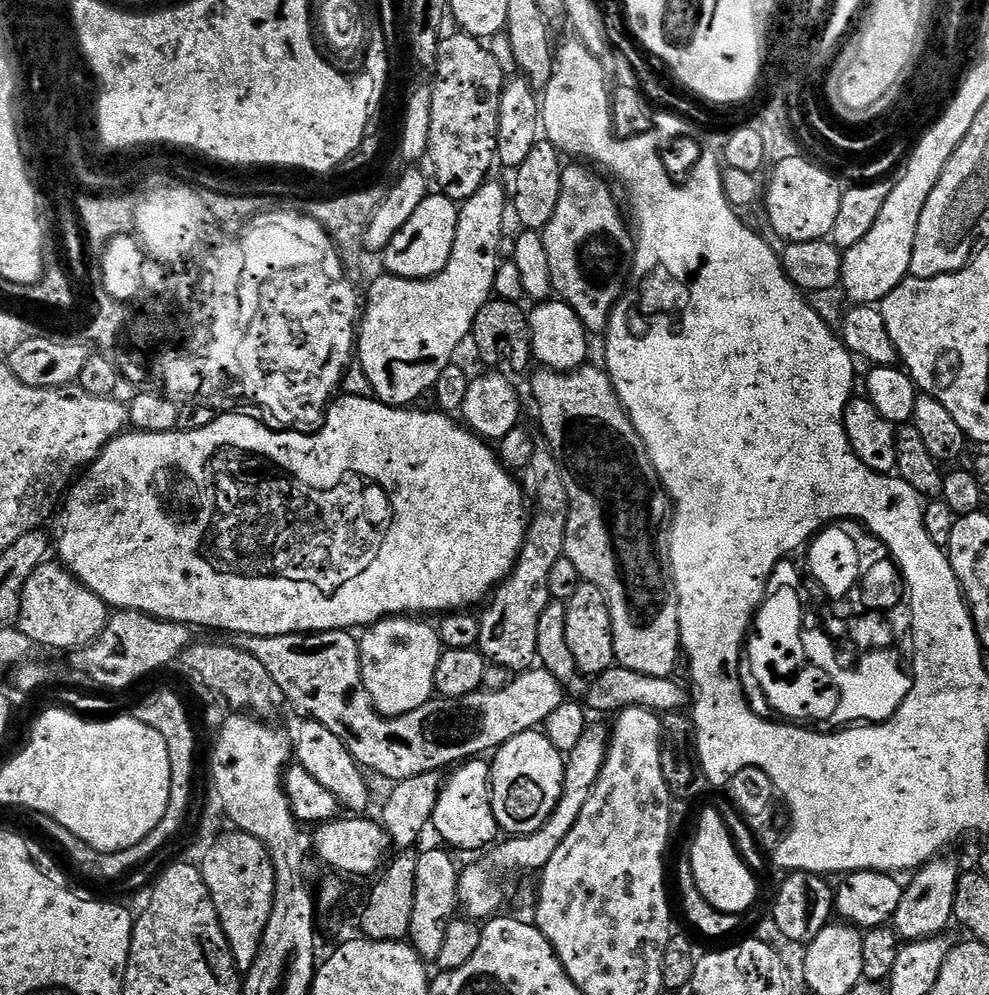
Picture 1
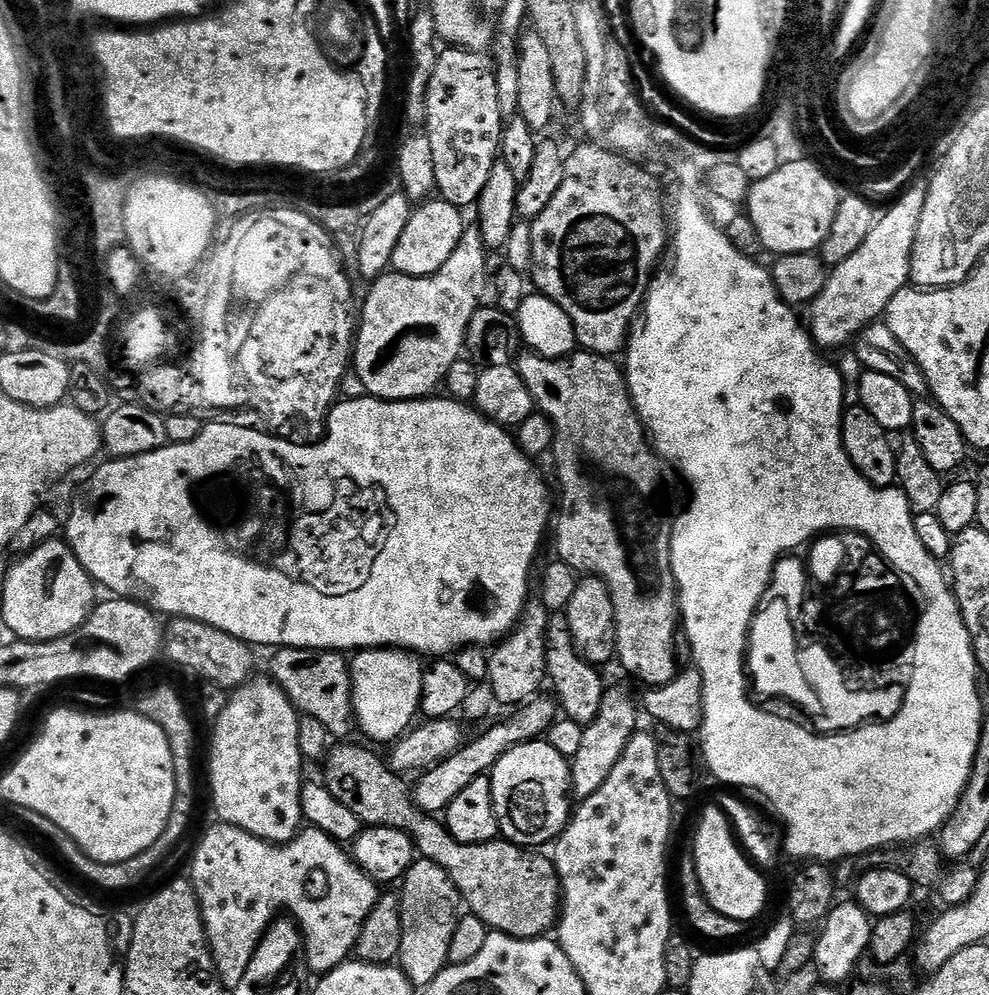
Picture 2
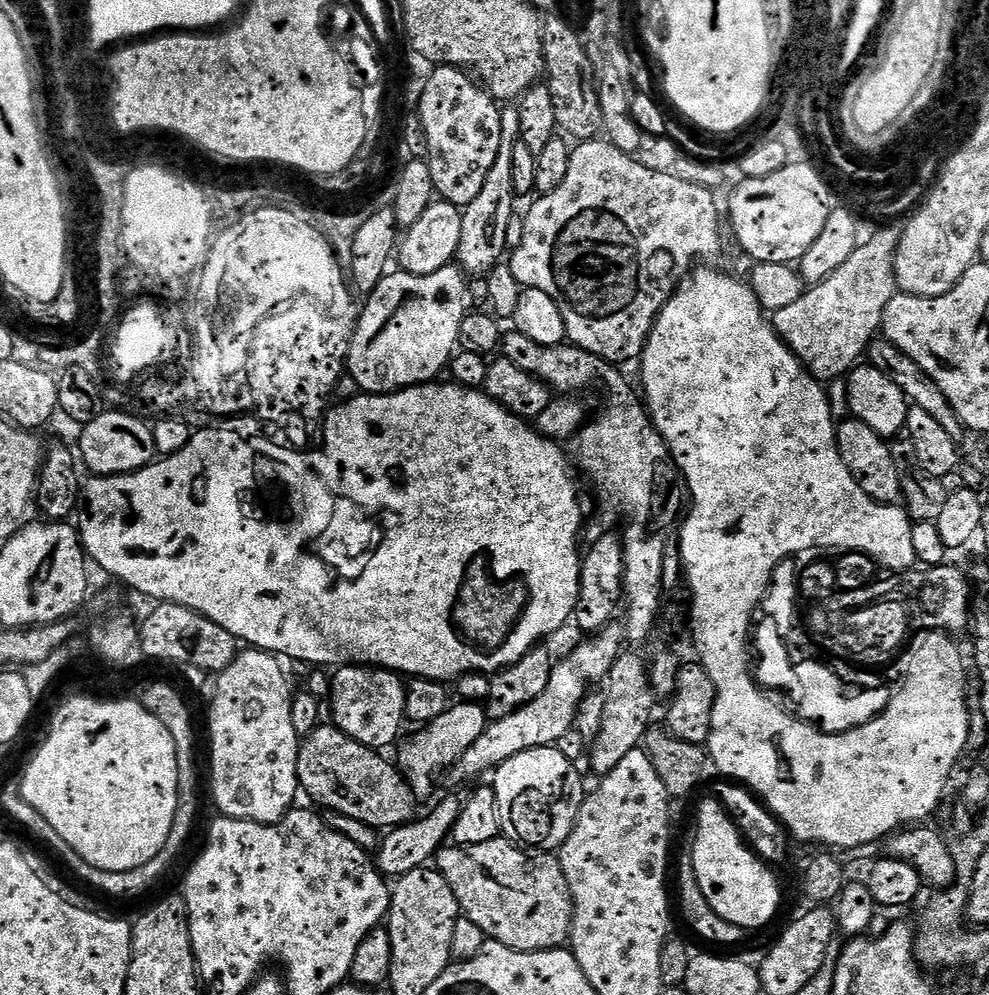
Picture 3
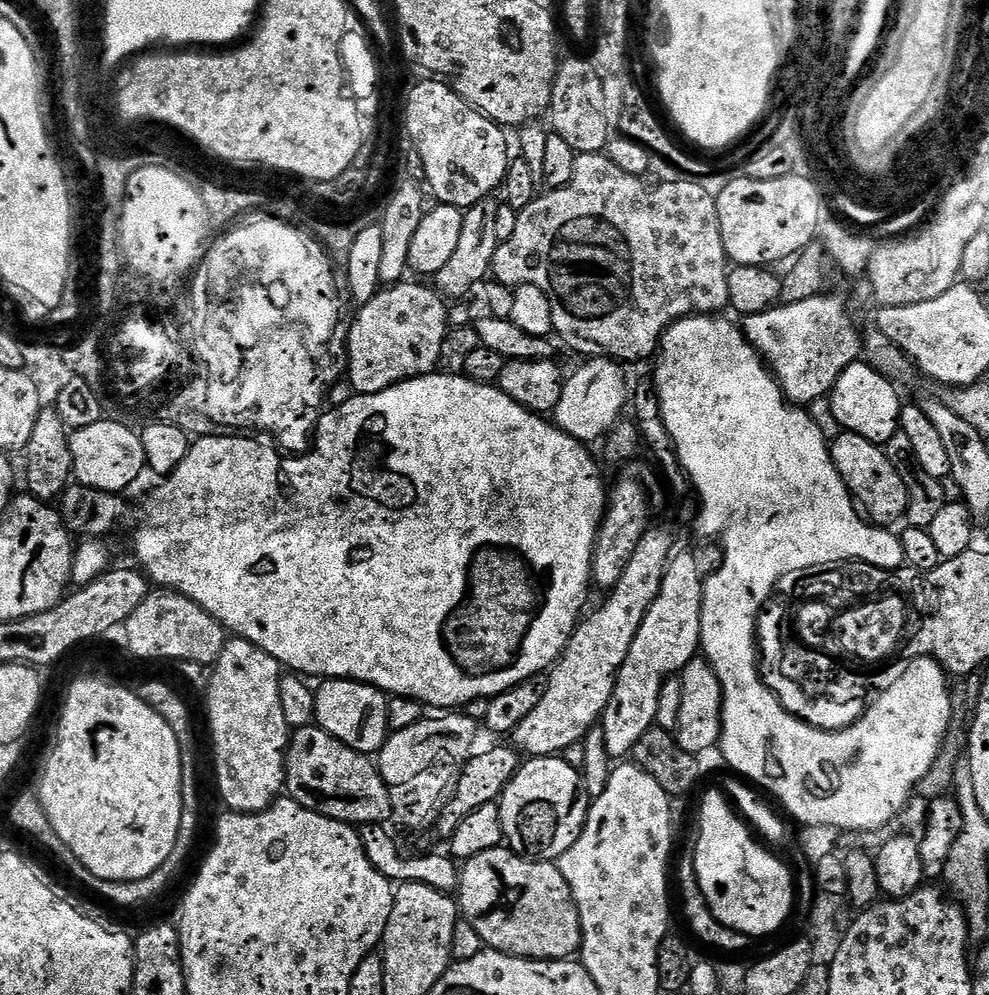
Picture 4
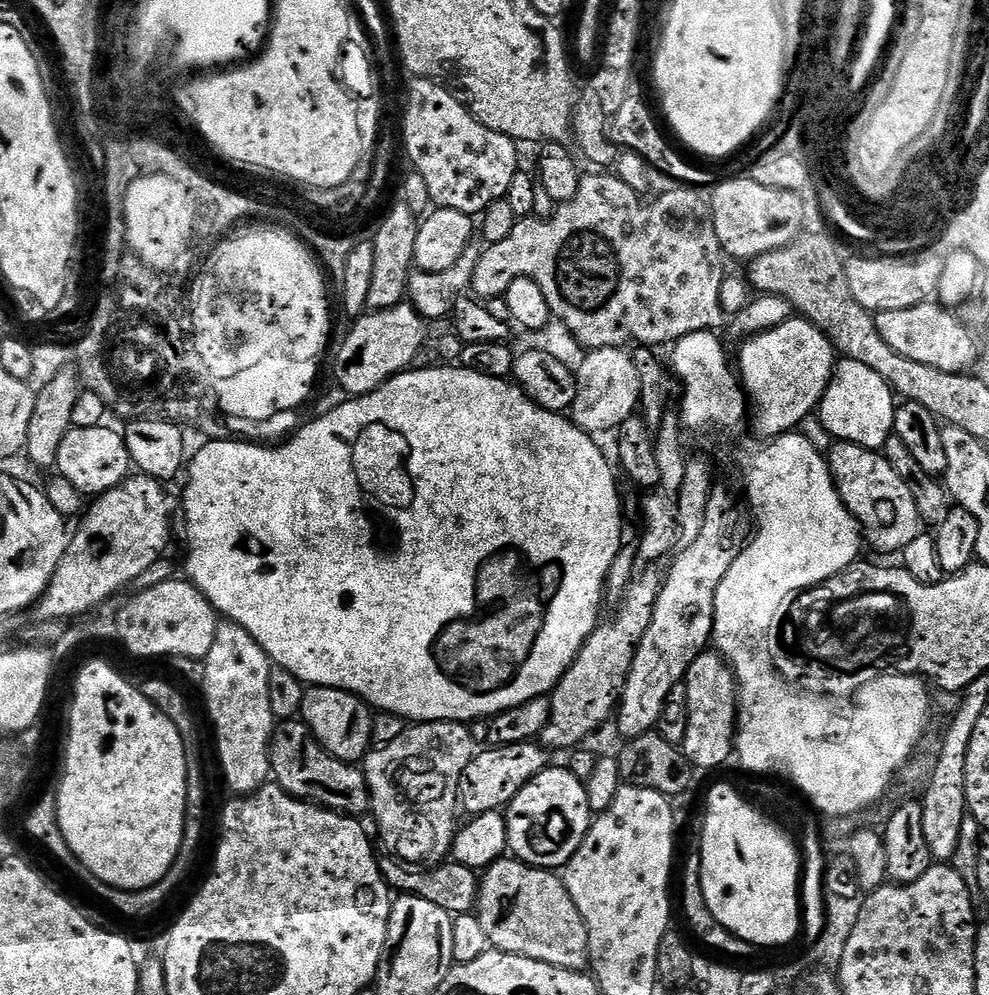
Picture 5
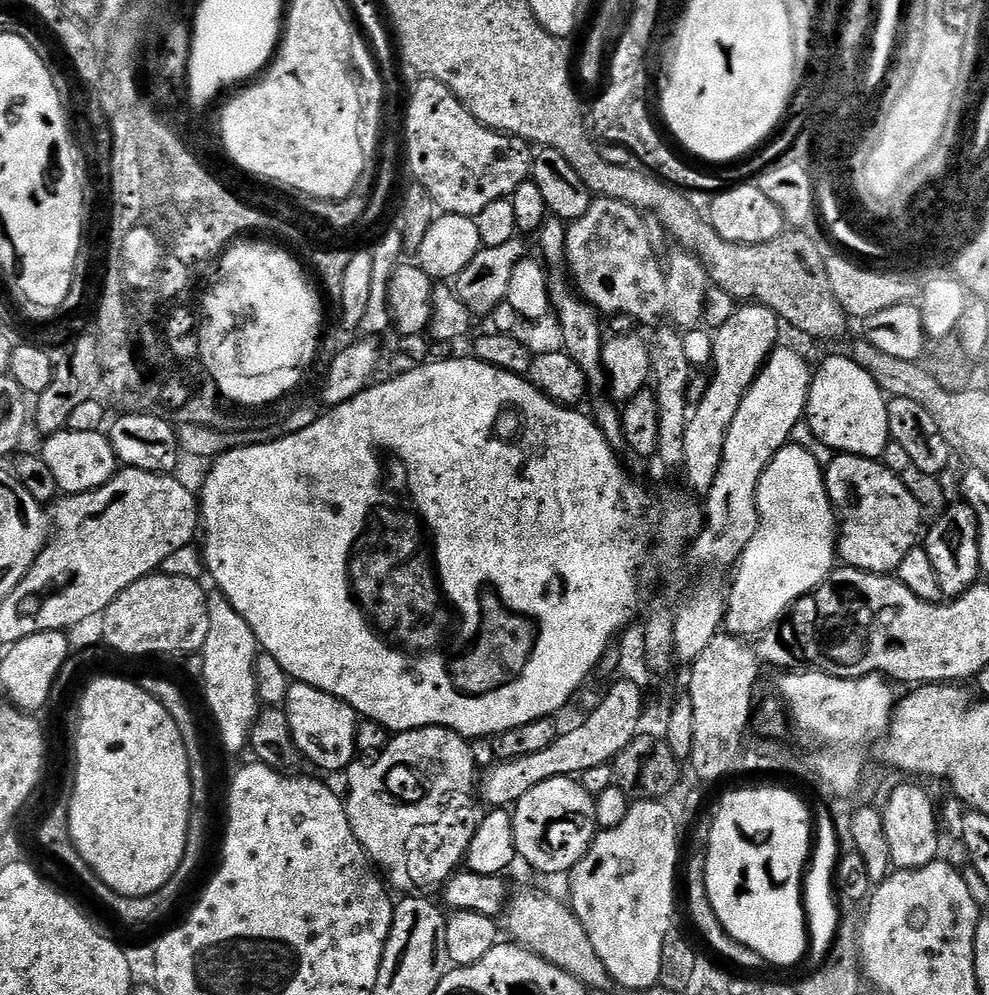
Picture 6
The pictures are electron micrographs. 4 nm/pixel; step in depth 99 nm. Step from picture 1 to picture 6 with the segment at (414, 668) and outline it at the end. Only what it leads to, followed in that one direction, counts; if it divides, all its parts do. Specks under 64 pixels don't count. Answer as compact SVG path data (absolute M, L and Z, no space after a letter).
M289 683L288 696L282 710L288 716L290 734L294 738L301 757L324 772L343 773L357 759L356 711L346 702L334 698L309 684Z

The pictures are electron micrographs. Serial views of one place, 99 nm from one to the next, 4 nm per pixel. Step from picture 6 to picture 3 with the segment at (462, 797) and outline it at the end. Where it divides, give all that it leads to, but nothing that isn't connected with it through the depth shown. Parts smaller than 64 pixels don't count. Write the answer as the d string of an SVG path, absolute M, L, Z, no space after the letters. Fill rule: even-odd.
M456 702L449 706L442 714L442 718L434 718L434 722L423 725L416 733L405 739L399 745L400 761L398 767L409 788L412 789L413 797L428 796L436 788L440 775L447 773L482 738L490 721L483 703ZM405 743L405 744L404 744ZM404 744L404 745L403 745Z

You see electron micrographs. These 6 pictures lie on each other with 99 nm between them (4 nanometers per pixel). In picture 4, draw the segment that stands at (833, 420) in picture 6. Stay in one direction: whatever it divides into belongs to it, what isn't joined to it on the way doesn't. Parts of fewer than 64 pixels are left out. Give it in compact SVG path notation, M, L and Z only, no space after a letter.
M867 362L851 364L832 387L830 399L834 406L834 418L838 418L841 429L866 438L872 444L885 445L900 427L902 399L897 385L887 380Z

